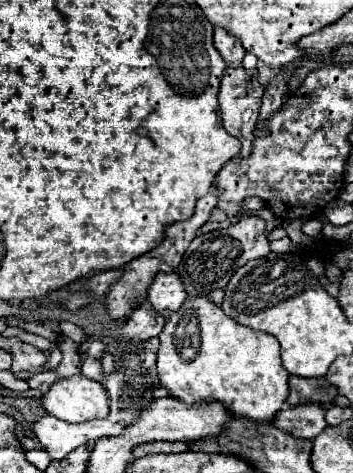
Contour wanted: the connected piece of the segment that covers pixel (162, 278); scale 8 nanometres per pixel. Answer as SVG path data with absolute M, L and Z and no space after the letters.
M159 274L155 276L151 288L149 288L149 302L161 316L169 316L177 312L183 302L187 300L187 292L181 286L181 280L177 274Z

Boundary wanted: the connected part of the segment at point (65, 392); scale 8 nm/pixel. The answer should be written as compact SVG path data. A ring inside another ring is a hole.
M83 374L59 378L43 394L41 408L67 422L87 422L103 418L109 412L107 390Z

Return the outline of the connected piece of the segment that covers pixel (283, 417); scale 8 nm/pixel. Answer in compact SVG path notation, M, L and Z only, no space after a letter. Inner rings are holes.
M301 404L299 408L285 408L275 418L275 426L297 438L313 440L325 426L325 412L313 404Z

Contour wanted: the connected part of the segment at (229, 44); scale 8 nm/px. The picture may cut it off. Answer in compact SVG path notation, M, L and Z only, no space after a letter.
M215 28L215 48L219 50L219 54L227 64L241 62L245 56L245 48L241 46L241 42L223 28Z

